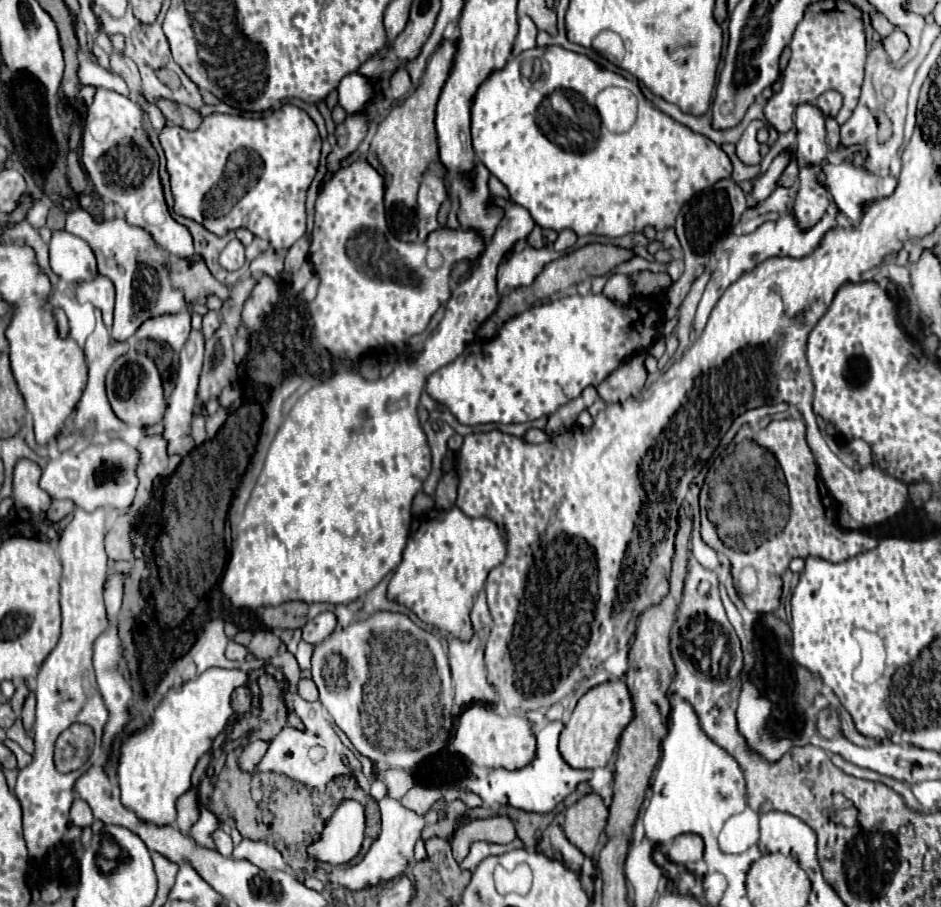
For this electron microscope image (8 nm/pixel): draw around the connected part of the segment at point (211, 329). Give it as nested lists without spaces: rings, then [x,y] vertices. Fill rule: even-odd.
[[[208,311],[208,315],[204,315],[204,327],[202,327],[204,337],[206,337],[206,339],[212,337],[212,333],[216,333],[218,327],[220,327],[220,317],[218,317],[218,313]]]

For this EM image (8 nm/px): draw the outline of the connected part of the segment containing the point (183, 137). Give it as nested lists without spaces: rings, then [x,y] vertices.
[[[284,105],[278,111],[270,113],[268,117],[260,117],[260,119],[212,113],[204,117],[202,125],[196,131],[186,131],[182,127],[168,125],[164,131],[160,131],[160,143],[168,159],[170,185],[174,193],[174,211],[178,215],[202,223],[208,231],[220,237],[226,235],[228,231],[236,231],[244,227],[250,229],[256,237],[270,241],[266,259],[252,261],[250,271],[254,275],[266,273],[278,279],[284,267],[286,251],[294,245],[294,241],[298,241],[306,233],[304,203],[306,203],[308,187],[312,185],[312,179],[320,163],[322,139],[308,113],[294,105]]]

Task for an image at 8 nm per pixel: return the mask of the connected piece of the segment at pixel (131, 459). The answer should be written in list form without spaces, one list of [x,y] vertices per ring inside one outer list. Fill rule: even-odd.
[[[112,439],[106,445],[90,445],[80,453],[60,453],[58,459],[48,461],[44,467],[40,487],[52,499],[72,499],[84,511],[94,511],[98,507],[114,507],[122,511],[132,503],[138,487],[138,463],[140,455],[136,447],[130,447],[122,439]]]

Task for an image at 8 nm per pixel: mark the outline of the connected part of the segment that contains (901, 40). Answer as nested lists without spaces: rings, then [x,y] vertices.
[[[896,29],[884,39],[884,49],[892,61],[898,61],[908,51],[908,37],[904,31]]]

